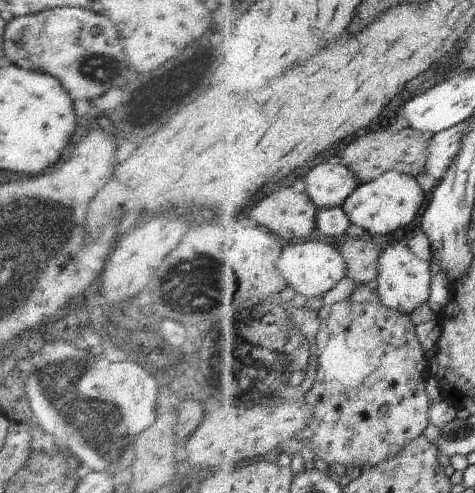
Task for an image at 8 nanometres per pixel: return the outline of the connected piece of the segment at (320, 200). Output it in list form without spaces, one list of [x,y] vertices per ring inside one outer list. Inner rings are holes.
[[[324,162],[316,165],[304,176],[304,180],[308,184],[308,193],[312,200],[321,209],[333,209],[344,206],[345,202],[357,192],[358,187],[362,186],[358,174],[354,172],[348,165],[343,162],[332,164],[332,162]]]

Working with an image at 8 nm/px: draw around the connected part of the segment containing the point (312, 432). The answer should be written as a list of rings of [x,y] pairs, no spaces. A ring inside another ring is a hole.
[[[365,284],[348,300],[336,303],[335,305],[326,304],[326,306],[320,310],[319,317],[321,320],[321,328],[316,336],[320,356],[319,373],[312,390],[305,395],[306,403],[315,406],[315,419],[308,429],[298,434],[298,438],[302,440],[305,445],[312,448],[316,457],[325,460],[330,465],[344,464],[347,468],[360,466],[363,469],[366,467],[377,467],[390,459],[396,458],[400,453],[404,453],[407,446],[417,441],[424,432],[426,432],[426,428],[430,426],[430,408],[433,407],[433,402],[430,396],[428,396],[428,392],[426,392],[430,372],[428,364],[426,363],[426,356],[424,356],[426,351],[425,346],[419,338],[417,326],[412,322],[410,314],[386,306],[375,285]]]

